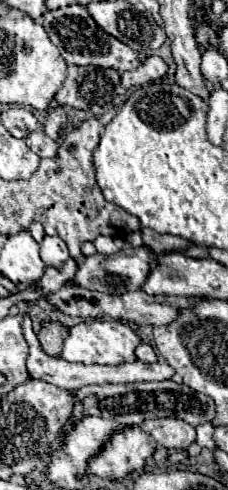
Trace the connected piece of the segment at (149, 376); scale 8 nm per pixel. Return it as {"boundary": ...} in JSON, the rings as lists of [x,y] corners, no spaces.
{"boundary":[[[24,314],[24,336],[26,342],[30,346],[30,354],[28,354],[28,372],[32,378],[44,380],[48,384],[54,384],[58,388],[66,388],[66,390],[76,390],[82,388],[86,384],[128,384],[128,382],[152,382],[152,380],[168,380],[174,376],[174,368],[170,368],[170,364],[166,364],[164,360],[158,360],[154,364],[146,364],[142,360],[136,360],[132,364],[122,364],[122,366],[86,366],[86,364],[70,364],[64,358],[54,358],[50,354],[46,354],[42,350],[42,346],[36,342],[36,334],[32,332],[32,322],[28,318],[28,314]]]}

